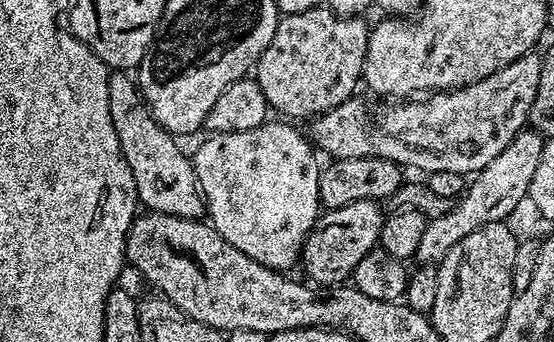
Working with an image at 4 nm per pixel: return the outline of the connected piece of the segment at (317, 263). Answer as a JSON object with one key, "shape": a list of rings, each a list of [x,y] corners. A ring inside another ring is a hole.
{"shape":[[[375,200],[351,202],[342,208],[328,209],[318,215],[317,224],[309,231],[303,249],[303,265],[308,279],[317,286],[341,286],[352,277],[359,262],[378,247],[386,213]]]}

